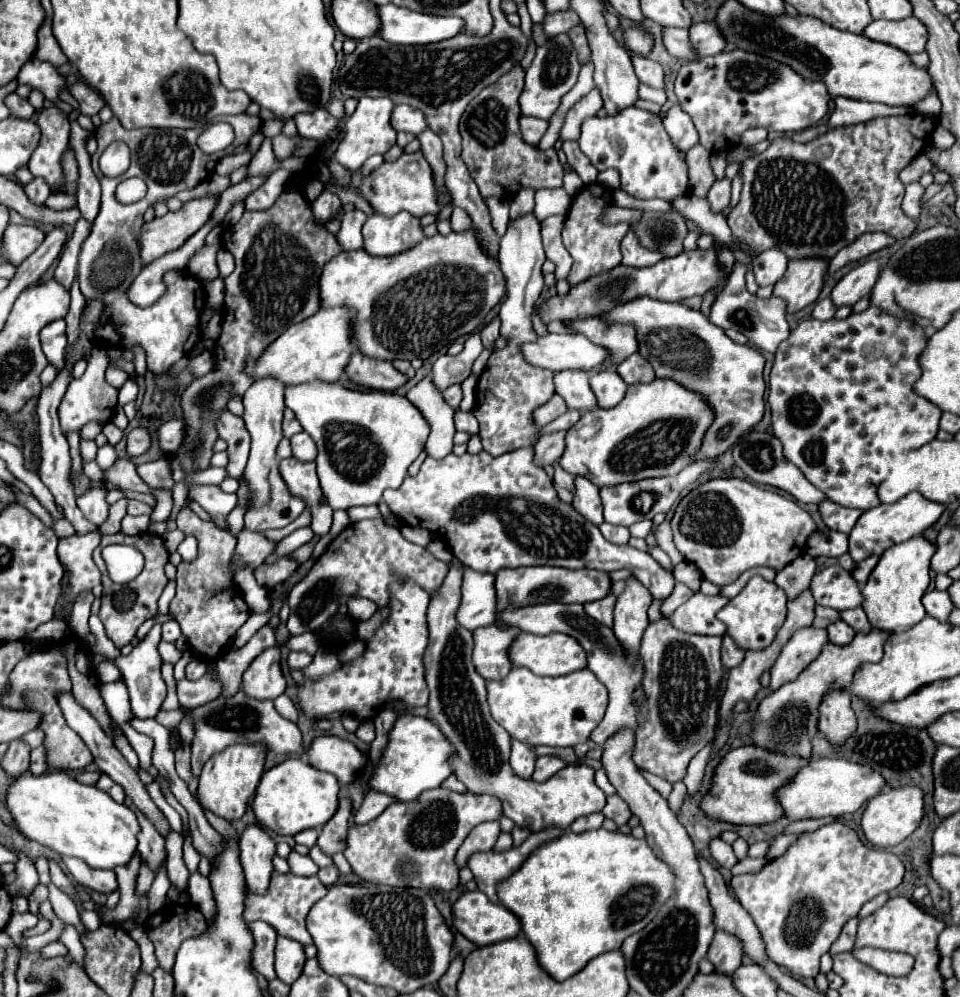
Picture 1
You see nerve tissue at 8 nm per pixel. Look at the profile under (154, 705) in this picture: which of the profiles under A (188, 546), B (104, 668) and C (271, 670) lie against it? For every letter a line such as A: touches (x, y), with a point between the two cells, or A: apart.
A: apart
B: touches (119, 669)
C: apart

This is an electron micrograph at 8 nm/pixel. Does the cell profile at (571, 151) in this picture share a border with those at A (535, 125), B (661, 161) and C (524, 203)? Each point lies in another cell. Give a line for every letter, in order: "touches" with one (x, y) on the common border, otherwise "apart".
A: apart
B: touches (587, 156)
C: apart

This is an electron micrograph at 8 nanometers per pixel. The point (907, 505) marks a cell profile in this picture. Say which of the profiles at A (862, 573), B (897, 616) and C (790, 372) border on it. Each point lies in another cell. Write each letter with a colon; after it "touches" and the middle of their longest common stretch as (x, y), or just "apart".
A: touches (867, 558)
B: touches (899, 543)
C: touches (871, 507)

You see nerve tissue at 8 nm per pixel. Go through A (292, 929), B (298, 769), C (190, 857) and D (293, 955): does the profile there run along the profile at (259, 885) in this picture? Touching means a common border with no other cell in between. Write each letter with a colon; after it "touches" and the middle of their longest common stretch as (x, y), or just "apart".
A: touches (267, 890)
B: touches (261, 826)
C: apart
D: apart

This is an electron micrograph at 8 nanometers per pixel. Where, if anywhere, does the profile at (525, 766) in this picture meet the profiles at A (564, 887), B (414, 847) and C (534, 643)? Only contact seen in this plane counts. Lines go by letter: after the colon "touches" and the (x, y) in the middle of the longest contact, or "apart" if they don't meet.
A: apart
B: apart
C: apart

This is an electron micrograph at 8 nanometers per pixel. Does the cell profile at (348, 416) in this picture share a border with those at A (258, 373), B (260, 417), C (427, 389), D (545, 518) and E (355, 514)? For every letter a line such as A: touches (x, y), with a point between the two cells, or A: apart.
A: touches (314, 379)
B: touches (284, 397)
C: touches (423, 417)
D: touches (393, 488)
E: touches (361, 505)

